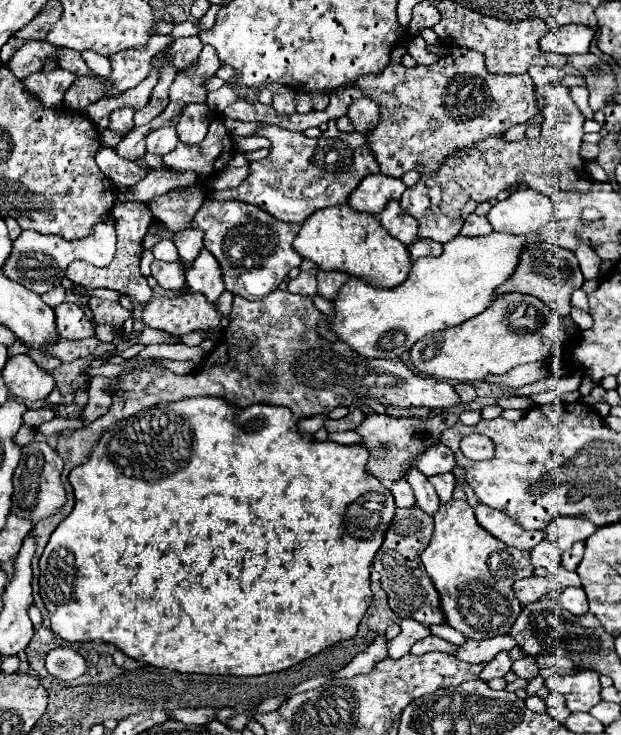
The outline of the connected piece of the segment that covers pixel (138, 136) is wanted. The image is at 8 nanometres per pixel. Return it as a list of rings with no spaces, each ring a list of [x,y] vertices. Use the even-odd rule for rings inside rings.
[[[153,124],[131,128],[131,132],[125,136],[125,142],[121,142],[121,148],[117,150],[117,154],[127,160],[137,160],[137,156],[145,154],[145,138],[153,130],[155,130]]]

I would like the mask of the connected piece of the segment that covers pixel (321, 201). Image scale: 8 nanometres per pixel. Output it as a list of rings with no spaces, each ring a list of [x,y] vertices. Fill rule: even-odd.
[[[329,120],[329,126],[321,136],[307,138],[305,134],[283,130],[277,126],[259,126],[255,132],[257,136],[265,136],[271,140],[273,148],[265,160],[249,164],[251,174],[247,180],[243,180],[233,190],[211,190],[207,198],[211,200],[241,200],[253,206],[259,206],[261,210],[269,212],[277,220],[283,222],[299,222],[307,220],[313,212],[347,204],[349,194],[357,188],[357,184],[369,176],[379,172],[379,164],[373,158],[373,154],[367,148],[367,140],[359,132],[339,132],[335,126],[335,120]],[[325,180],[325,192],[319,196],[303,196],[303,188],[313,188]]]

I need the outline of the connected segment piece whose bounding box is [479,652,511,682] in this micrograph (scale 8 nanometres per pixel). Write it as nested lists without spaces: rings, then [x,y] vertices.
[[[501,652],[501,654],[497,654],[497,660],[489,662],[489,664],[481,670],[479,678],[481,678],[481,680],[485,680],[485,682],[487,682],[487,680],[491,680],[491,678],[503,678],[509,670],[511,670],[509,654],[507,654],[507,652]]]

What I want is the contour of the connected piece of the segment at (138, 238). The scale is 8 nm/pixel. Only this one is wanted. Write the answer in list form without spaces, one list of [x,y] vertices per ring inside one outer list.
[[[117,202],[113,208],[113,216],[115,216],[115,230],[117,230],[117,252],[115,252],[113,262],[105,268],[97,268],[97,266],[85,264],[85,262],[73,262],[69,266],[67,278],[85,288],[111,288],[111,290],[131,296],[133,300],[137,300],[141,304],[147,304],[151,300],[151,288],[139,272],[139,260],[141,260],[141,252],[143,252],[143,246],[141,246],[143,236],[147,234],[147,228],[153,222],[153,214],[145,204]]]

